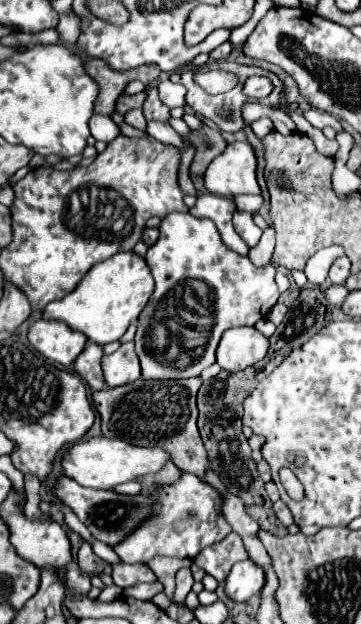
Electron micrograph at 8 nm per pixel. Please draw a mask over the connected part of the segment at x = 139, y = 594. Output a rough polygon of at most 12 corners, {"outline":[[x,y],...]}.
{"outline":[[138,583],[126,589],[124,597],[152,599],[156,593],[162,593],[164,585]]}

